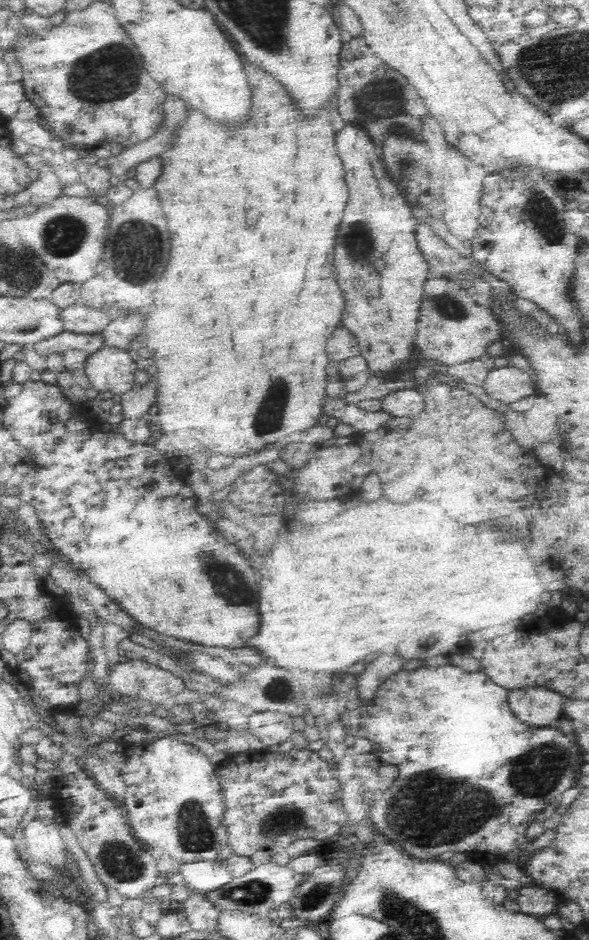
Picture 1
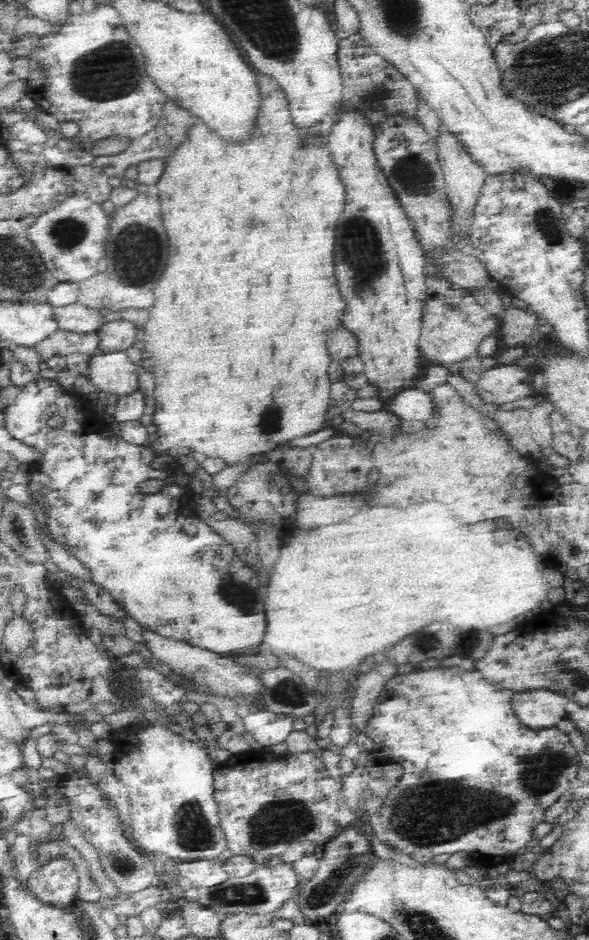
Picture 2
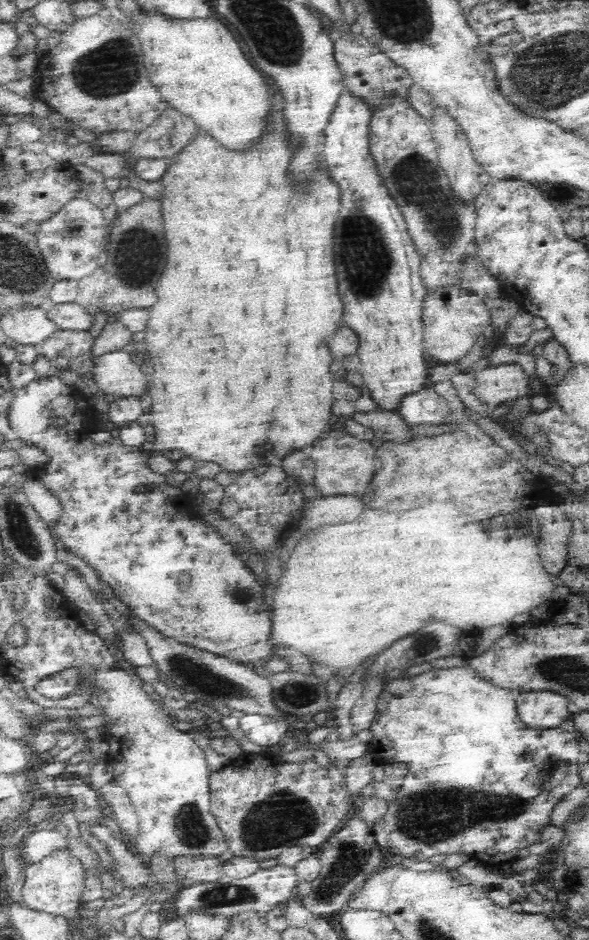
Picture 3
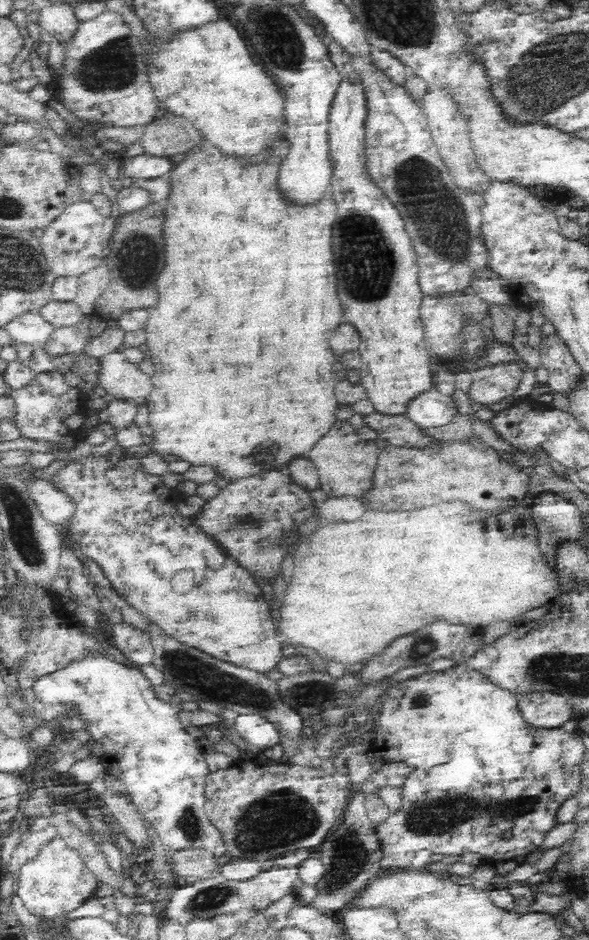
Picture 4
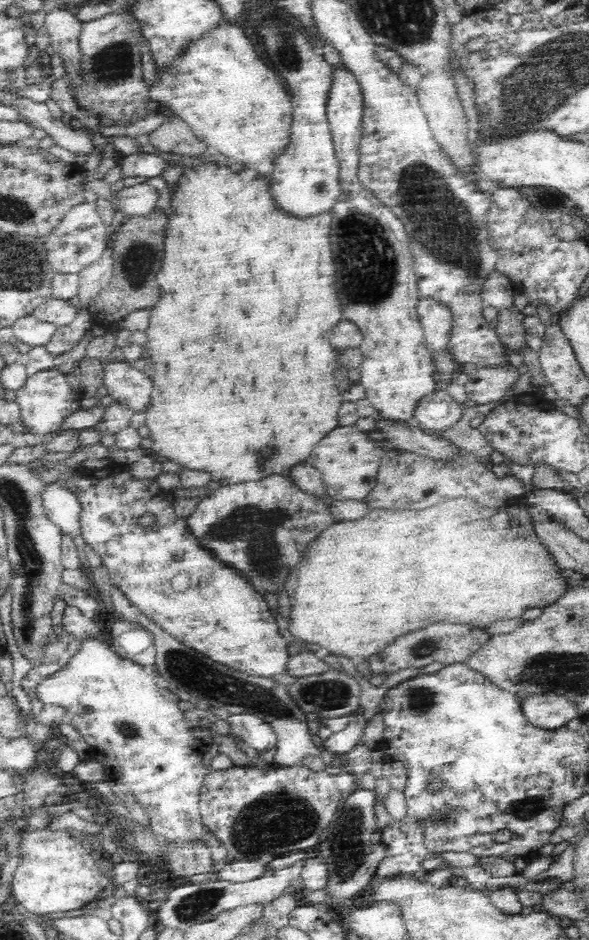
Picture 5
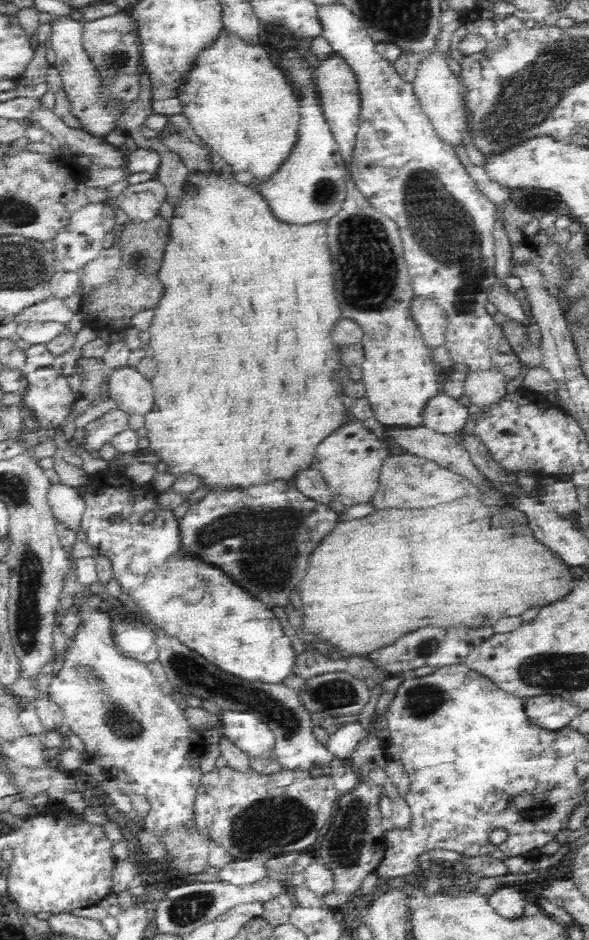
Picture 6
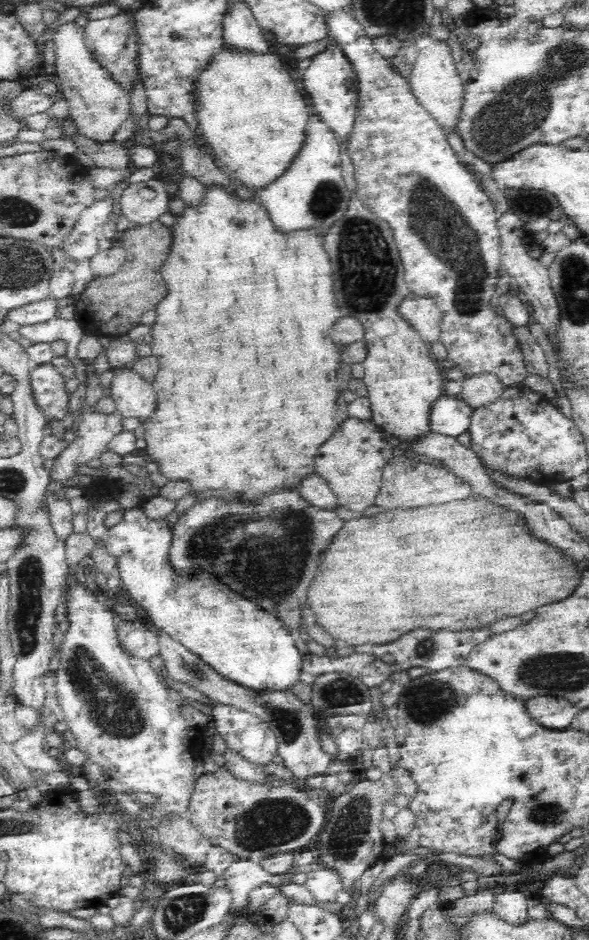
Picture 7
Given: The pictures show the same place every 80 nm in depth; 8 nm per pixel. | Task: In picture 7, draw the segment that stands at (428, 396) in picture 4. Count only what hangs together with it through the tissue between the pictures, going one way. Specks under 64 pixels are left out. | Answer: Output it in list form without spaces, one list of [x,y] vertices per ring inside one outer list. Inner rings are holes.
[[[443,394],[430,407],[429,430],[457,437],[468,430],[473,408],[464,401]]]

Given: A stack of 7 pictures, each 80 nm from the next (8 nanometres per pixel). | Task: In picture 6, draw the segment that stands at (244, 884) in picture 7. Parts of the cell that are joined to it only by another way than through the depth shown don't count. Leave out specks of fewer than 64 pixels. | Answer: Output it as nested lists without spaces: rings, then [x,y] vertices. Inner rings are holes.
[[[235,859],[225,864],[219,872],[222,881],[240,887],[244,884],[258,882],[270,875],[265,863],[256,862],[255,859]]]

